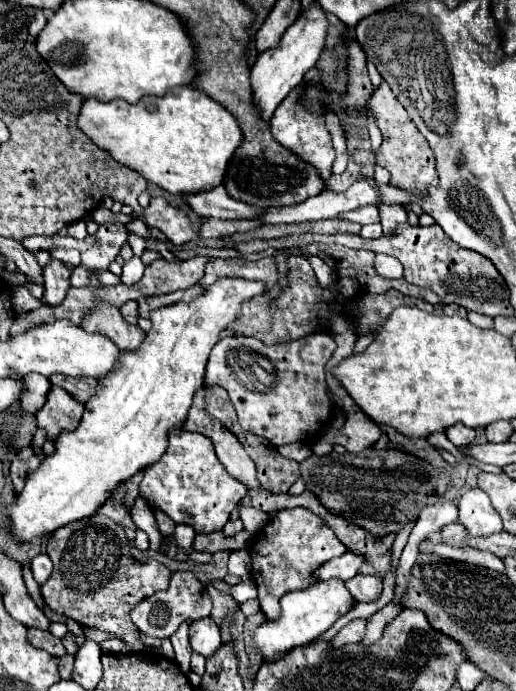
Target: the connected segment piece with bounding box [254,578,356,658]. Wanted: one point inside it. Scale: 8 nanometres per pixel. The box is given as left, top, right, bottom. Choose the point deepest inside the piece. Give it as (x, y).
(306, 614)

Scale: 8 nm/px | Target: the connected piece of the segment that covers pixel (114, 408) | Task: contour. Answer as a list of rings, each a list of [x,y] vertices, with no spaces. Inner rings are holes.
[[[220,278],[220,282],[208,286],[208,290],[200,298],[188,304],[180,302],[152,312],[152,330],[146,334],[140,350],[122,354],[120,370],[116,370],[116,374],[110,374],[108,378],[102,378],[104,390],[100,390],[100,394],[96,394],[92,402],[86,402],[80,426],[74,432],[64,432],[60,440],[54,442],[56,452],[44,458],[42,464],[28,474],[22,494],[18,494],[16,502],[8,508],[16,540],[34,540],[36,536],[50,534],[60,526],[66,526],[68,522],[82,520],[94,514],[122,480],[134,476],[138,470],[150,466],[154,460],[160,460],[166,450],[168,430],[180,428],[184,414],[188,414],[192,406],[194,392],[204,386],[204,366],[208,362],[212,346],[218,342],[218,334],[228,326],[228,322],[236,318],[236,314],[240,314],[242,302],[262,292],[262,282]]]

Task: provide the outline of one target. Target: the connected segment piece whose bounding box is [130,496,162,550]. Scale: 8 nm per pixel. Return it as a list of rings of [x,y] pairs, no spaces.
[[[138,496],[134,500],[134,504],[130,508],[130,516],[132,516],[134,524],[148,534],[150,548],[152,550],[160,550],[160,546],[162,546],[162,534],[158,530],[158,524],[156,524],[156,518],[154,518],[152,508],[148,506],[148,502],[142,496]]]

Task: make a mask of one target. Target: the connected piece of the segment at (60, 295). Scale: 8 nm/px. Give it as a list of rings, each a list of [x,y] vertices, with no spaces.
[[[50,260],[50,264],[44,268],[44,296],[42,304],[46,306],[58,306],[62,304],[68,288],[70,288],[70,270],[60,260]]]

